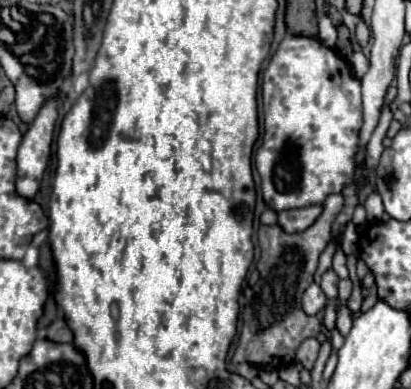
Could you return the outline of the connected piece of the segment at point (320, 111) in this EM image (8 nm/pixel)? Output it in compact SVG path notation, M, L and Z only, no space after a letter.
M286 35L284 41L278 45L274 57L270 59L264 79L262 79L262 103L264 103L264 139L256 153L256 169L262 177L262 195L270 209L284 211L294 207L306 207L306 205L322 205L330 193L340 193L348 183L352 183L352 175L356 171L356 151L358 151L358 133L362 127L362 95L360 95L360 79L354 77L350 71L350 65L336 53L336 49L324 47L314 37L304 35Z

